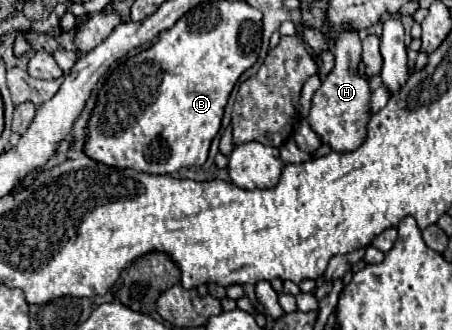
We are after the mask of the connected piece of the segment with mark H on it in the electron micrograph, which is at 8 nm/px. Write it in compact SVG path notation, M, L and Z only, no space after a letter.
M348 29L342 31L334 45L334 69L322 81L320 89L312 97L312 107L308 113L308 123L322 143L330 145L332 151L346 153L356 151L358 143L366 139L366 123L370 121L370 85L364 75L358 73L358 63L362 57L362 45L358 33Z

